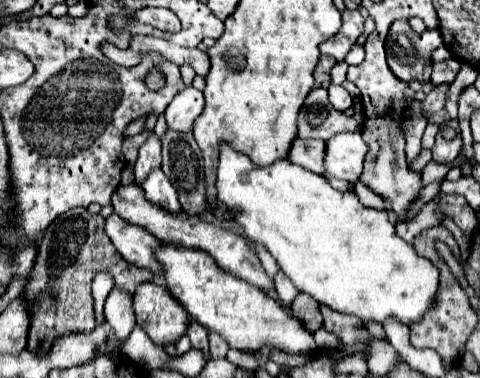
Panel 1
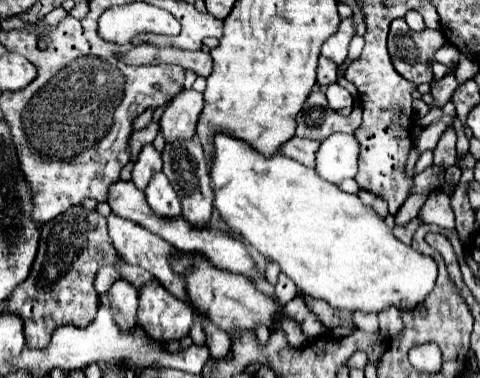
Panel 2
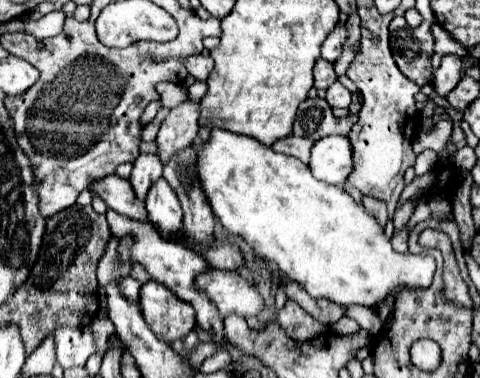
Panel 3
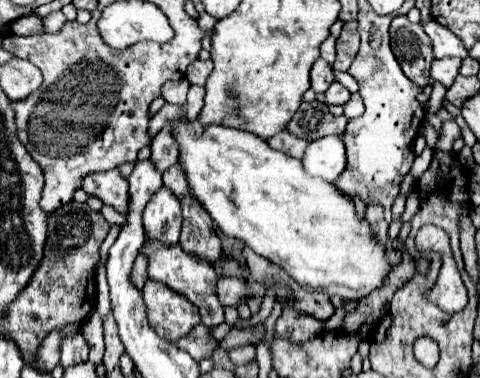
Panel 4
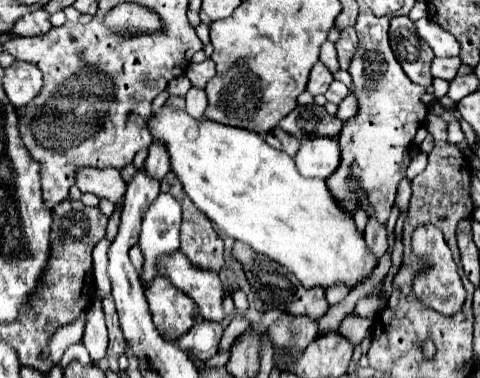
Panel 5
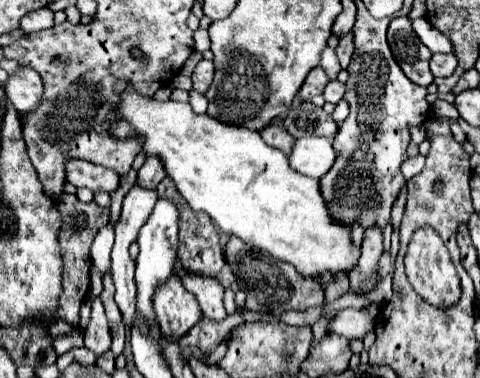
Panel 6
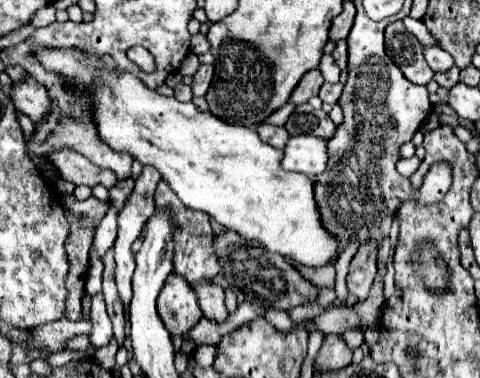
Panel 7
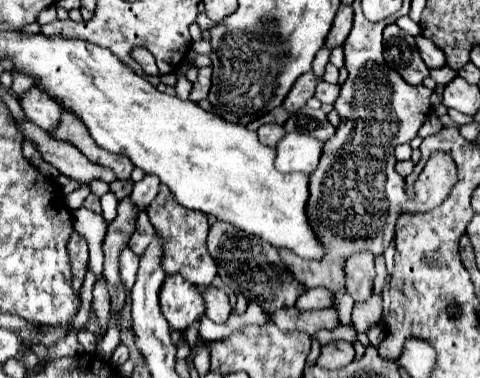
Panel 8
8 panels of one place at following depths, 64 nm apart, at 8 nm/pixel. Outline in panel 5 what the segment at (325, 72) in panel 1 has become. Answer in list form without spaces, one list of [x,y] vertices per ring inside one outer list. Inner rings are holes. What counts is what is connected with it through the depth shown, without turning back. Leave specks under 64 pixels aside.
[[[316,62],[314,64],[314,68],[312,68],[312,72],[310,72],[310,82],[308,82],[308,92],[312,94],[312,96],[316,96],[316,94],[324,94],[326,90],[328,90],[328,86],[332,84],[332,72],[322,64],[322,62]]]

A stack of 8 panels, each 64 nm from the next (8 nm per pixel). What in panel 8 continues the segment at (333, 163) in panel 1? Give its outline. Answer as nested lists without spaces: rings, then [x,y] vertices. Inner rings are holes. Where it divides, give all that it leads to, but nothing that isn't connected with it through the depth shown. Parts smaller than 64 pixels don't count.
[[[286,134],[276,146],[276,168],[280,172],[312,174],[322,156],[322,142],[306,134]]]

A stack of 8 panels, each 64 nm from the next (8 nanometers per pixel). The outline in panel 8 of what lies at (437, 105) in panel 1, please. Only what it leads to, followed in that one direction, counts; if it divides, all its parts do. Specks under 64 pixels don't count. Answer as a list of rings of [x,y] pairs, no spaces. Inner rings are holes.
[[[418,36],[416,44],[418,44],[420,56],[422,56],[422,60],[426,62],[428,68],[442,68],[442,66],[446,66],[446,54],[436,44],[432,44],[428,38]]]

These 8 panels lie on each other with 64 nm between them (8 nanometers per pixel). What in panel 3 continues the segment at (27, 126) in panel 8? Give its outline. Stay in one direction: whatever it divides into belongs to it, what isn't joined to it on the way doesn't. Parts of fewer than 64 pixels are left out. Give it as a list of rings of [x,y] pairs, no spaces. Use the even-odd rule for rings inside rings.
[[[108,176],[108,180],[100,180],[96,184],[96,196],[100,196],[110,210],[128,216],[132,220],[148,222],[148,212],[144,208],[144,202],[136,198],[130,180],[124,180],[120,176]]]

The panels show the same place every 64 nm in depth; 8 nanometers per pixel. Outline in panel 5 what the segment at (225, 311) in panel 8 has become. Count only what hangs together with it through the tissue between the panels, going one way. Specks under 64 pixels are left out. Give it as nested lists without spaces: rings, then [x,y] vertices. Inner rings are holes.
[[[176,250],[174,256],[170,254],[160,260],[158,276],[166,276],[172,286],[188,294],[198,304],[204,320],[220,322],[224,318],[222,310],[224,288],[216,272],[198,268],[180,250]]]

